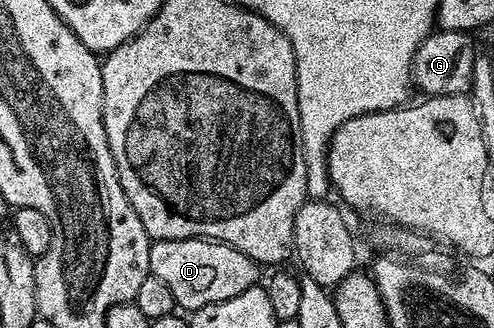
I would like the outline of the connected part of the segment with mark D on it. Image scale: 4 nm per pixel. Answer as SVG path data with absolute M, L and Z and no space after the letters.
M206 238L159 242L151 249L153 275L161 278L180 309L194 310L219 304L256 287L260 265L229 244Z

